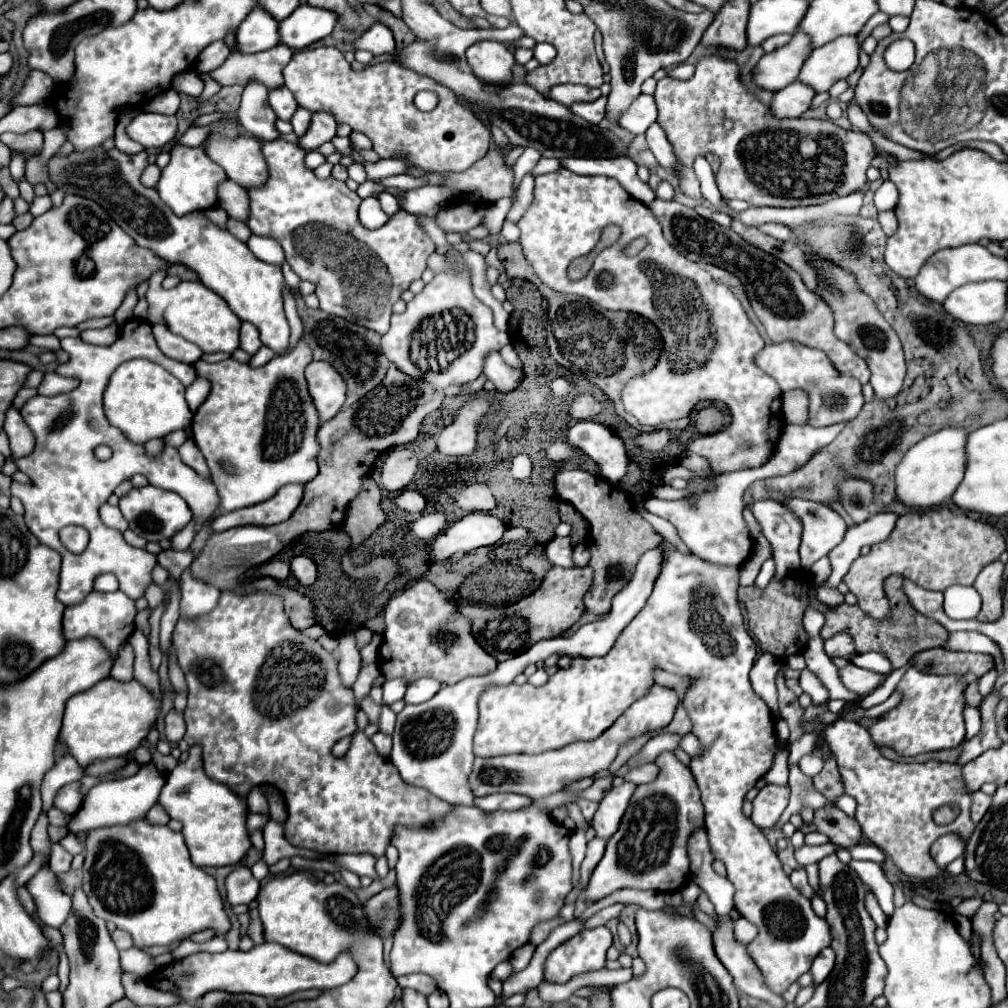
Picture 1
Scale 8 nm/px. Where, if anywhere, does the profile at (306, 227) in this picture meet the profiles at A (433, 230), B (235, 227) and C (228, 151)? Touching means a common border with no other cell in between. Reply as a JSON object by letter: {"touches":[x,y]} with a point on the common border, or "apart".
{"A":{"touches":[427,233]},"B":{"touches":[249,227]},"C":{"touches":[267,169]}}

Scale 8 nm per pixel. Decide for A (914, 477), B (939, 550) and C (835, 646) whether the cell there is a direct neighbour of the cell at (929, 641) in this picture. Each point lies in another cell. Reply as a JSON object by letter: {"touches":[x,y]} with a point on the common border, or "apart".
{"A":"apart","B":{"touches":[888,602]},"C":{"touches":[849,635]}}

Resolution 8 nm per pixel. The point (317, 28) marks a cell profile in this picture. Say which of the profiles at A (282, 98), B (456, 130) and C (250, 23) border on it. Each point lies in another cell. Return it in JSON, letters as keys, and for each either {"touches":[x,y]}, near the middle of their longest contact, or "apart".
{"A":"apart","B":{"touches":[301,48]},"C":{"touches":[278,33]}}

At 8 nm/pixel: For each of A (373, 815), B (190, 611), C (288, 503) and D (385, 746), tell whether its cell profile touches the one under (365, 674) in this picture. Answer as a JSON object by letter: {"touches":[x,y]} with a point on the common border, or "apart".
{"A":{"touches":[354,698]},"B":"apart","C":"apart","D":"apart"}

